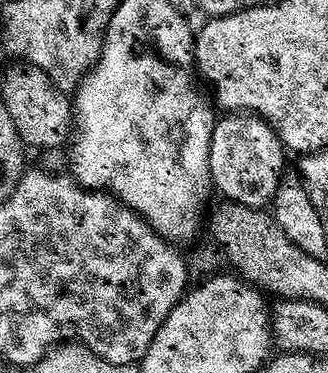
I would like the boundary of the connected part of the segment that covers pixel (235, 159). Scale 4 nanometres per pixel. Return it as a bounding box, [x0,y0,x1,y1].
[213,110,285,208]

